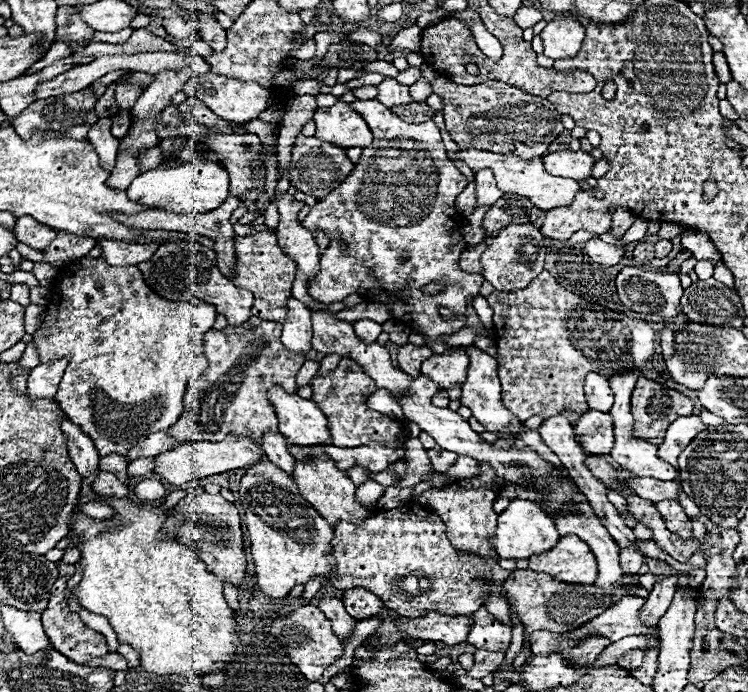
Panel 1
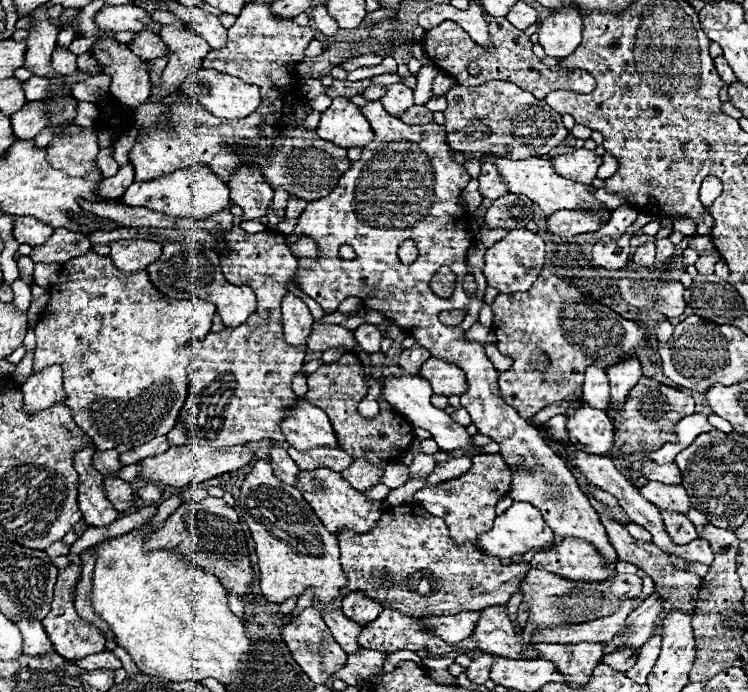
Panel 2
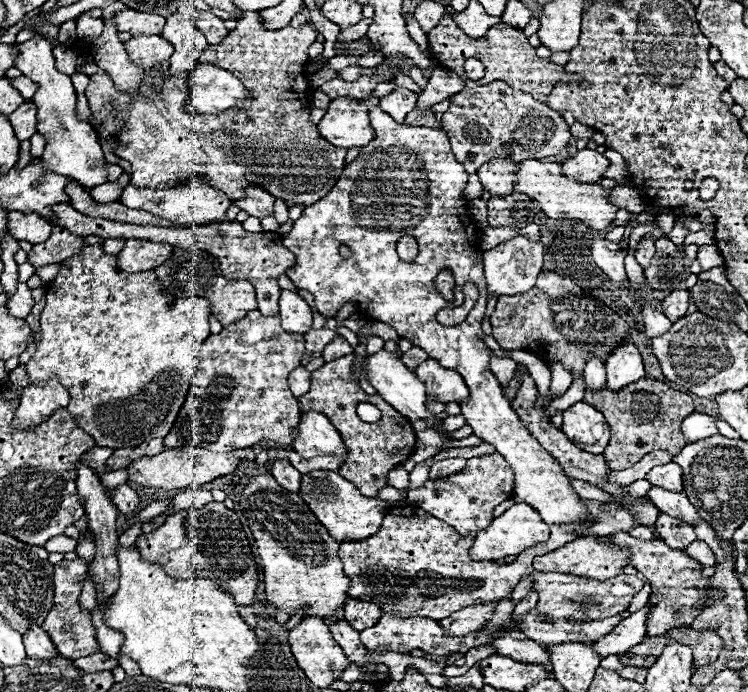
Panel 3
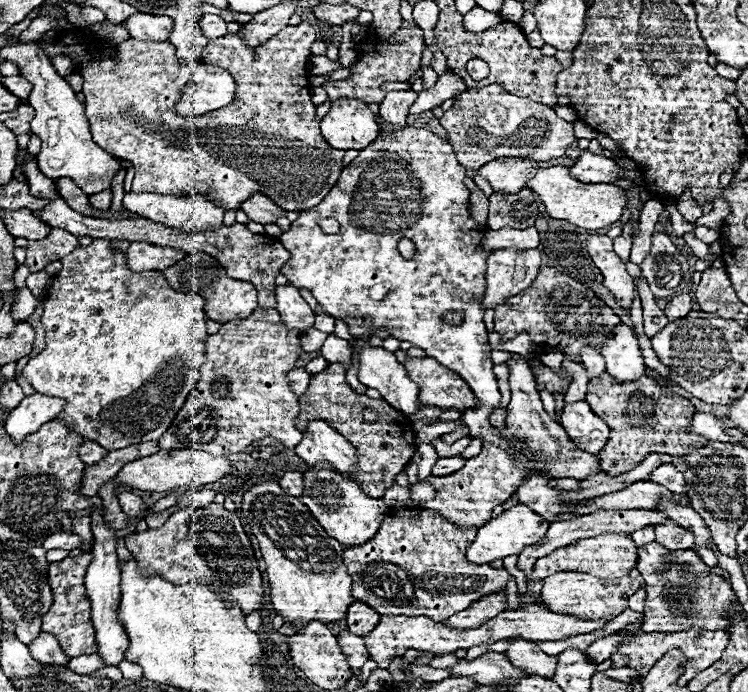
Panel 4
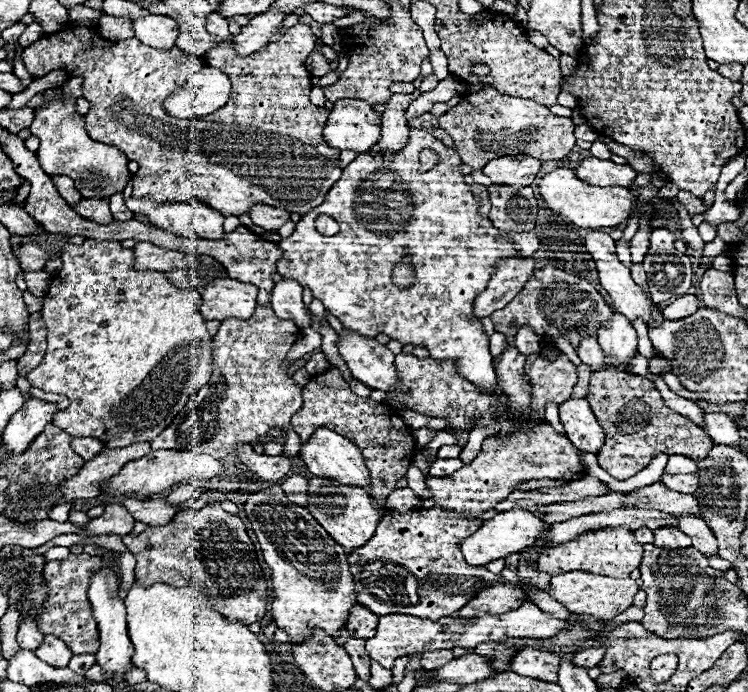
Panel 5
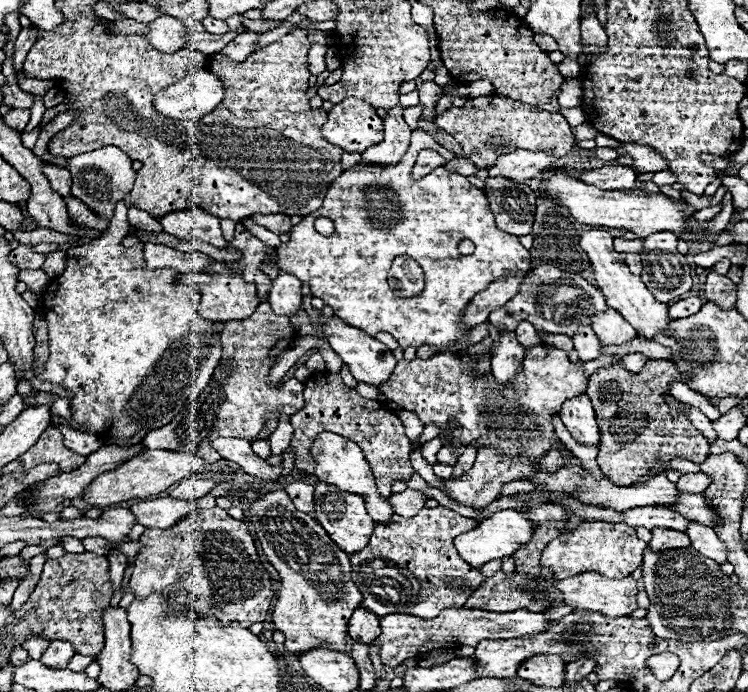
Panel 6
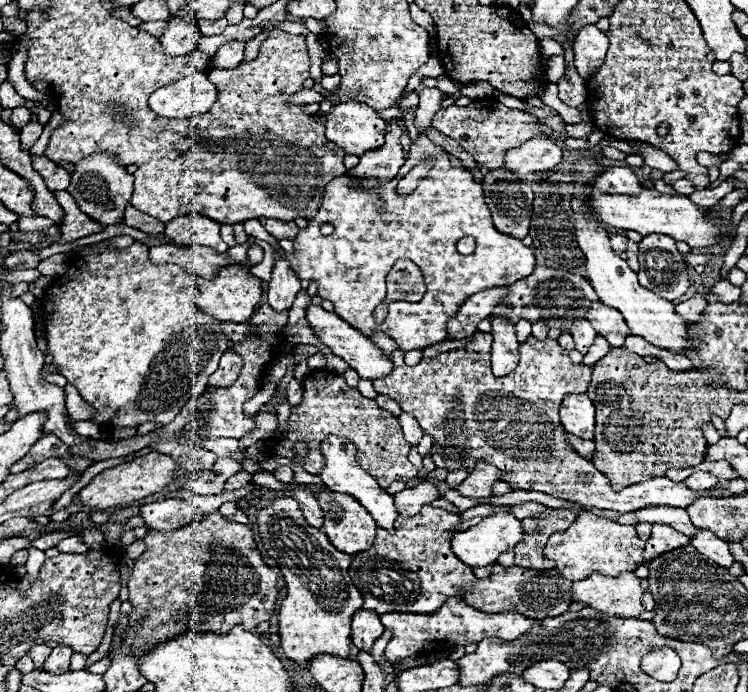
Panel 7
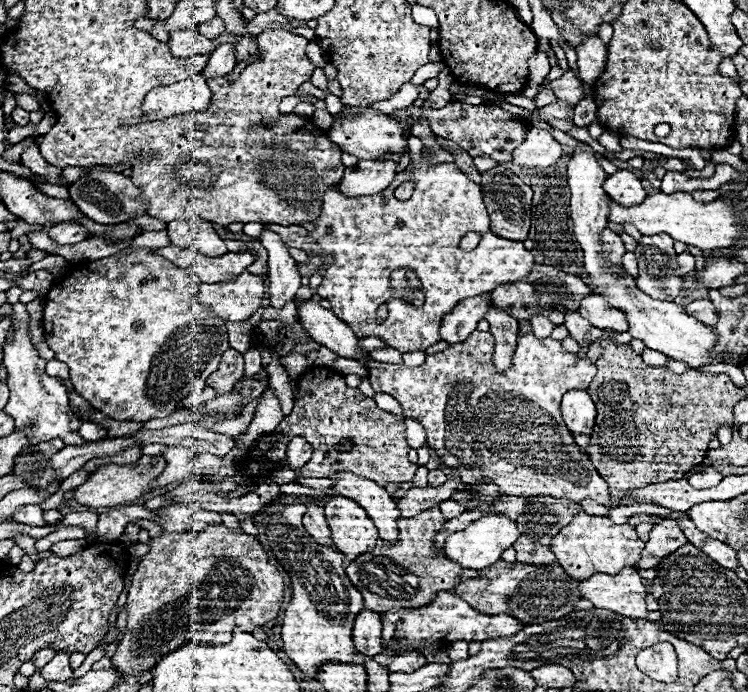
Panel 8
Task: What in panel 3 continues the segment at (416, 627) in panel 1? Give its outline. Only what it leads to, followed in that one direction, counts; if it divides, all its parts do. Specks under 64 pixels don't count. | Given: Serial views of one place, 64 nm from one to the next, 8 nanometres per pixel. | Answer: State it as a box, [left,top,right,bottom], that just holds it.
[438,604,496,638]

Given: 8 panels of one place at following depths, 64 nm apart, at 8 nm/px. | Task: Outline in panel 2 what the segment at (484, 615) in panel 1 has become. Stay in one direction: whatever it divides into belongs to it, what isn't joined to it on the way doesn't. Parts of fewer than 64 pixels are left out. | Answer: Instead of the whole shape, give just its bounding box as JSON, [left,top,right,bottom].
[472,606,538,658]

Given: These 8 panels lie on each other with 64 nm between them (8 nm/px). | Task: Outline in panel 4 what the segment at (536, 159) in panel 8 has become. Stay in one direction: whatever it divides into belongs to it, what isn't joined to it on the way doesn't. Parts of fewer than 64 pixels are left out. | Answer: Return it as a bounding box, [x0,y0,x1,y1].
[478,158,538,194]

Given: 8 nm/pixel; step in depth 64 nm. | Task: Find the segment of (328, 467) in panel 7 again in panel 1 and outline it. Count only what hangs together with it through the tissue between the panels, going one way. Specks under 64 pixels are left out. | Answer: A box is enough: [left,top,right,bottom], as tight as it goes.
[268,384,332,446]

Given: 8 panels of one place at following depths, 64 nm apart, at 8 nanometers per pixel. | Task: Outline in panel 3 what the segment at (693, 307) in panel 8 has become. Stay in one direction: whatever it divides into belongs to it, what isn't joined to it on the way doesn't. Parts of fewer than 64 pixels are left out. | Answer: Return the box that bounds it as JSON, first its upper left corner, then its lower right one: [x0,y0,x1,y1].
[660,288,688,320]

